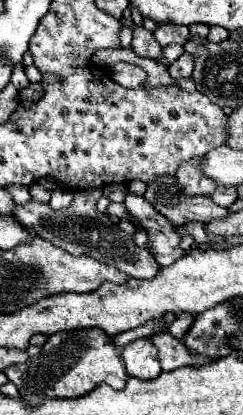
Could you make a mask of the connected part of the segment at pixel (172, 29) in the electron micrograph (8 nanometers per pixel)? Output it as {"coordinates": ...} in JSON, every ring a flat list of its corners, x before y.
{"coordinates":[[164,23,164,25,158,25,158,29,154,31,154,37,156,41,164,47,164,45,170,45,170,43,186,43,188,41,188,27,184,25,176,25,176,23]]}

